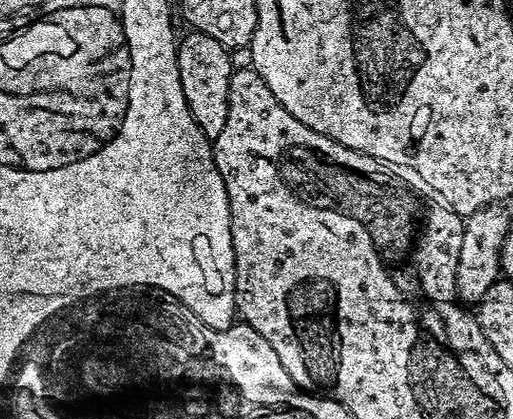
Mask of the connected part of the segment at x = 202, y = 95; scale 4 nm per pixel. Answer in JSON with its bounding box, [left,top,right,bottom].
[176,31,234,139]

